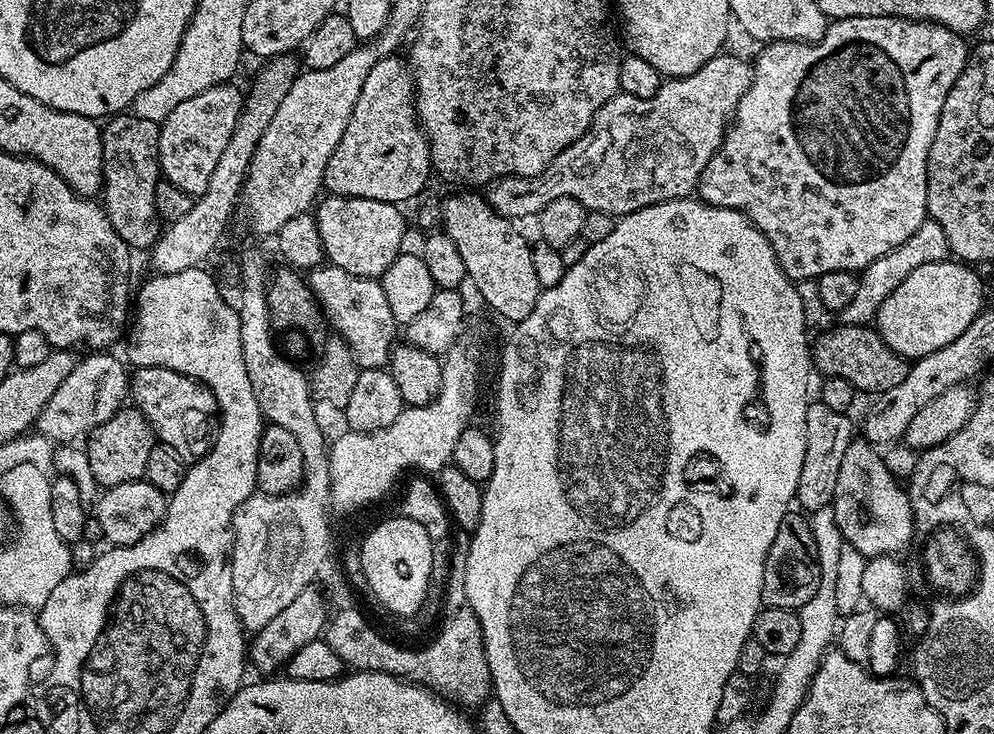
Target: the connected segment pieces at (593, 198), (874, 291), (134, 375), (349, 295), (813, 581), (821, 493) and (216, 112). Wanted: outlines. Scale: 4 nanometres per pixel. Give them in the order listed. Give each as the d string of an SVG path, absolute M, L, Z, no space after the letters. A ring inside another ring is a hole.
M721 54L710 58L702 70L694 70L689 76L677 76L663 81L654 98L634 98L634 94L617 92L594 118L594 122L562 154L536 176L504 176L487 189L486 199L500 216L520 222L523 216L539 217L541 210L550 206L554 198L574 198L582 202L589 212L601 212L622 217L634 210L654 206L671 200L683 200L697 191L702 170L728 133L728 125L736 115L738 102L752 85L754 68L751 63L736 56Z
M931 218L924 220L922 226L918 226L918 230L914 230L914 234L906 238L906 242L902 242L902 246L894 246L890 254L882 254L882 258L870 262L870 266L859 273L858 290L854 290L850 306L838 313L839 319L845 324L871 325L882 302L886 302L886 298L890 298L890 294L894 294L894 290L898 290L898 286L902 286L902 282L906 282L906 278L910 278L910 274L914 274L918 266L930 266L930 262L942 262L949 259L949 256L946 233L942 231L942 226L938 226L938 222Z
M145 366L131 373L130 400L152 427L153 437L170 450L174 450L174 454L184 461L185 465L195 464L212 449L220 407L205 384L199 384L197 380L169 368Z
M331 266L311 269L306 279L331 331L348 343L356 365L361 370L384 368L392 357L392 349L398 340L398 325L390 310L390 302L386 302L386 294L379 279L346 274L346 270Z
M803 515L794 516L780 527L766 554L762 600L769 608L799 610L806 602L810 602L810 598L814 598L815 592L818 591L820 567L816 561L818 546L814 546L812 525Z
M819 402L809 403L806 414L806 434L808 435L808 445L806 446L806 458L802 462L802 474L798 478L798 490L796 491L795 503L801 504L805 508L805 513L817 512L820 508L827 508L834 498L834 486L838 486L838 469L842 466L842 454L846 454L846 446L854 438L852 432L853 417L847 412L835 412L830 410L830 406Z
M229 82L210 86L209 89L175 106L160 124L158 158L161 177L178 186L178 190L190 197L203 195L209 185L210 174L213 173L222 150L227 147L239 120L245 97L234 85L235 83Z

